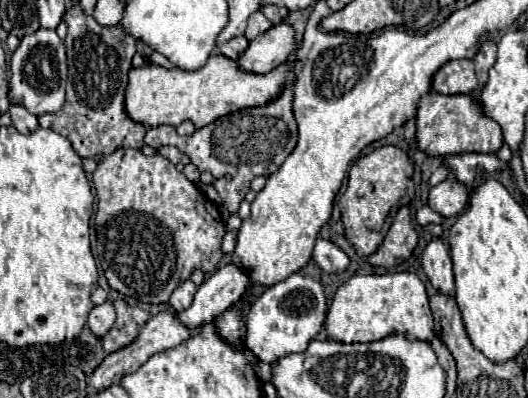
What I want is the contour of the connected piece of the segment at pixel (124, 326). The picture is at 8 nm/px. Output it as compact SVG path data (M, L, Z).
M117 299L113 303L113 307L115 307L115 313L117 313L115 325L101 339L105 353L113 353L113 351L119 351L119 349L131 345L135 341L135 337L139 335L141 327L151 317L151 313L147 313L145 309L139 309L135 305L127 305L123 299Z

